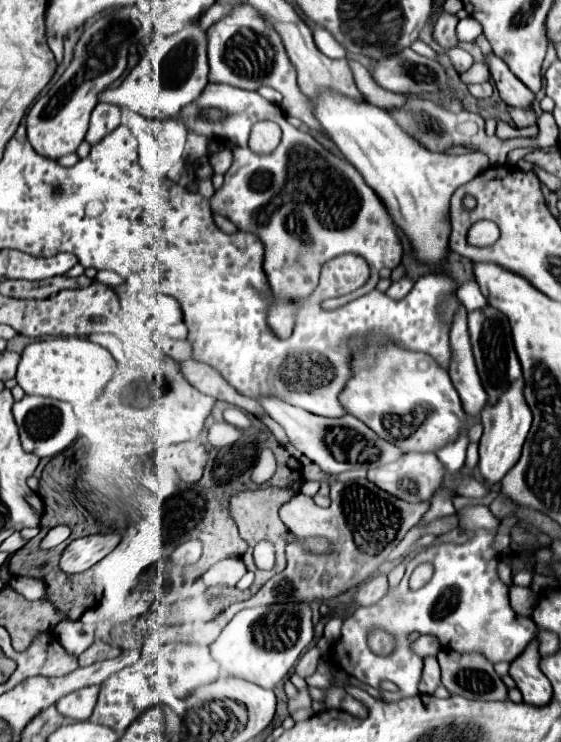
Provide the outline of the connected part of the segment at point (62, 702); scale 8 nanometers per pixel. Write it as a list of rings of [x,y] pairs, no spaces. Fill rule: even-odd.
[[[87,686],[87,688],[75,690],[57,700],[55,704],[57,712],[73,720],[89,720],[93,706],[97,702],[97,692],[99,692],[99,686]]]

